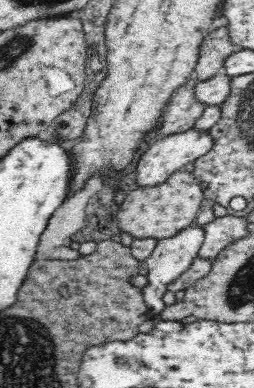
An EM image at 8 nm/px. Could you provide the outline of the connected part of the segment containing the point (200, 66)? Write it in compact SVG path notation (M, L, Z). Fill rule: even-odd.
M220 28L212 34L208 34L198 47L195 71L198 82L206 82L214 78L222 68L228 56L234 54L234 46L230 44L228 30Z

